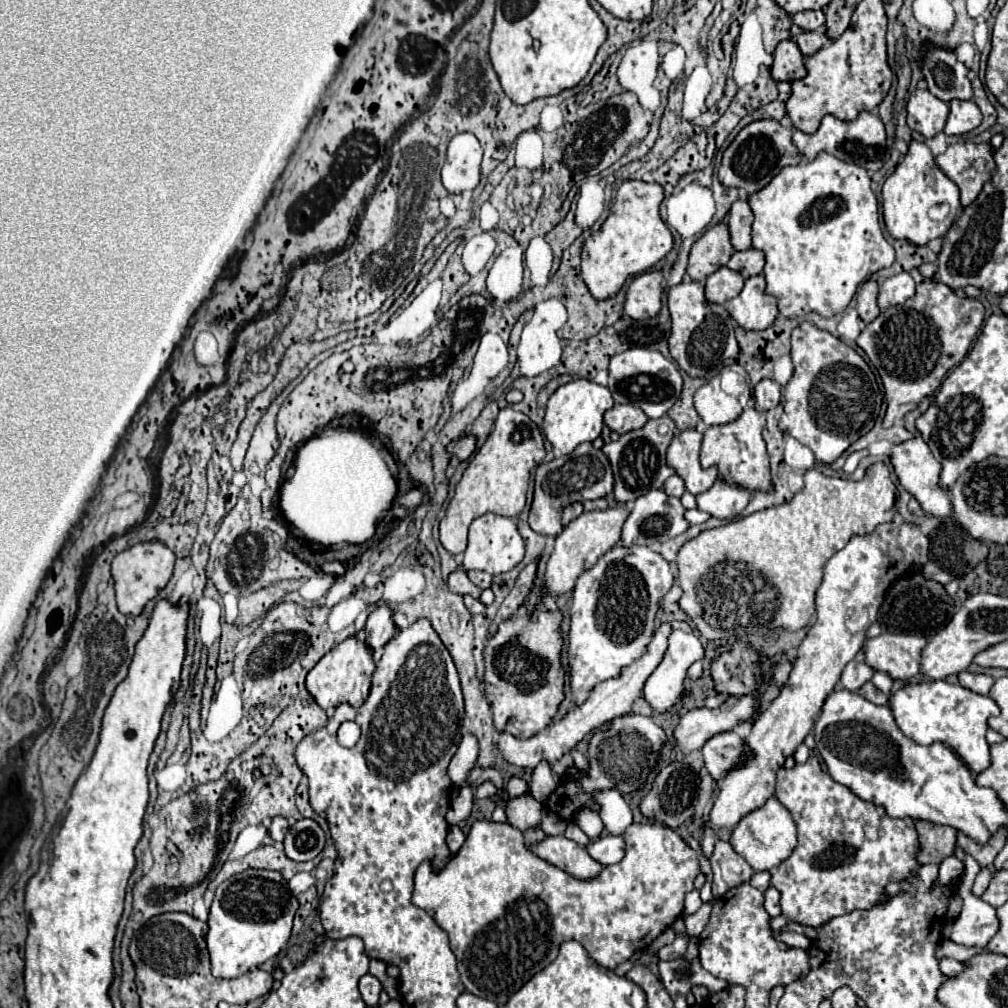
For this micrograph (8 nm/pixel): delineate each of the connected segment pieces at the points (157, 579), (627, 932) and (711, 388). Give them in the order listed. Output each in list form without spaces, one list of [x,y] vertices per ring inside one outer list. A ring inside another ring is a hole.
[[[157,540],[135,544],[135,546],[127,548],[125,552],[117,554],[117,558],[111,564],[111,574],[115,580],[115,594],[117,594],[119,610],[123,614],[131,614],[131,616],[141,614],[143,606],[151,598],[155,598],[157,592],[161,588],[165,588],[165,584],[169,582],[171,572],[173,572],[173,564],[175,564],[173,550],[169,550],[163,542],[157,542]]]
[[[477,820],[473,822],[465,844],[441,870],[433,870],[429,860],[421,862],[415,870],[413,904],[433,916],[439,928],[447,932],[465,988],[475,996],[489,998],[503,1006],[533,974],[541,972],[557,958],[561,942],[581,942],[589,958],[599,966],[613,970],[617,964],[629,960],[635,950],[647,948],[681,916],[685,894],[693,890],[693,880],[701,872],[697,852],[685,844],[675,830],[657,822],[631,824],[623,836],[627,846],[621,862],[605,866],[593,880],[577,880],[533,854],[525,846],[521,830],[509,824]]]
[[[720,371],[695,394],[695,410],[707,426],[719,426],[737,420],[749,400],[749,396],[740,396],[741,390],[733,390],[733,396],[725,394],[719,373]]]

